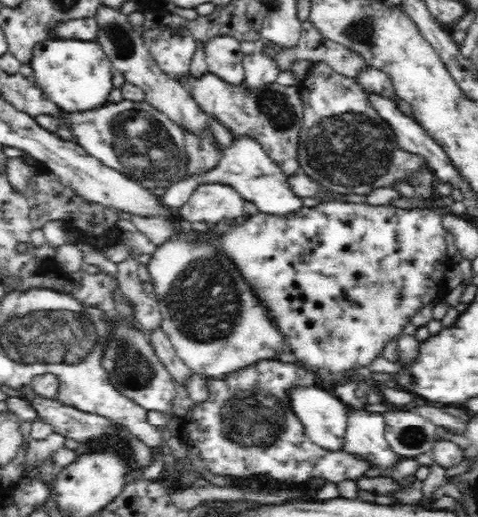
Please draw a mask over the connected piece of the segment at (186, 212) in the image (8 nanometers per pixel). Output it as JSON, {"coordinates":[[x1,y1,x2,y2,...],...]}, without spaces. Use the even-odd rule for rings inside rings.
{"coordinates":[[201,183,175,213,191,222,213,224,221,218,243,216,245,199,227,183]]}

